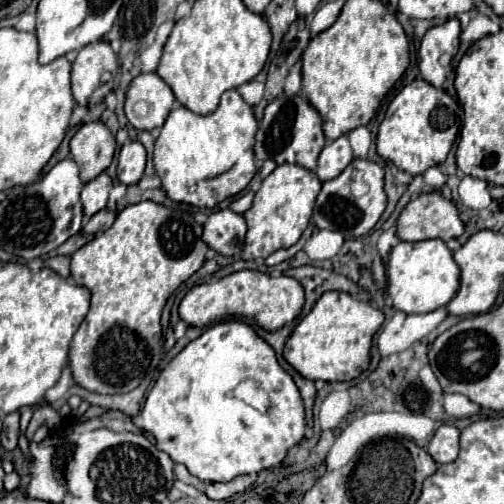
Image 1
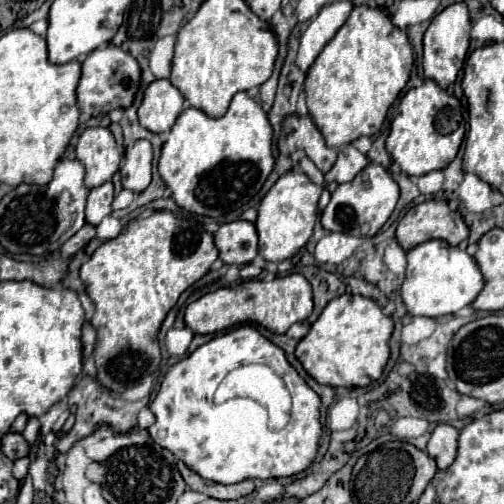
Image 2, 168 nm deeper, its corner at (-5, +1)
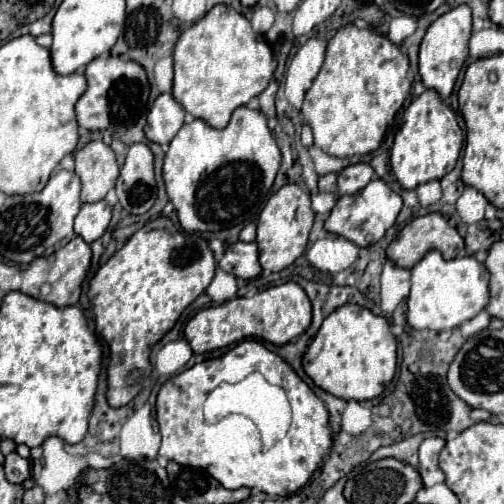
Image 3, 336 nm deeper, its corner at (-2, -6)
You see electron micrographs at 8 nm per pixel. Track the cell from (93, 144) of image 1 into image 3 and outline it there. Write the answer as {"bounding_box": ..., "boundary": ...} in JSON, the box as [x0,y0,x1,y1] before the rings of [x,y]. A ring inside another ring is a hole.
{"bounding_box":[75,140,119,202],"boundary":[[[101,140],[89,142],[85,148],[81,148],[75,154],[75,174],[81,180],[81,202],[103,200],[119,178],[119,164],[115,160],[115,152],[111,150],[111,146],[103,144]]]}

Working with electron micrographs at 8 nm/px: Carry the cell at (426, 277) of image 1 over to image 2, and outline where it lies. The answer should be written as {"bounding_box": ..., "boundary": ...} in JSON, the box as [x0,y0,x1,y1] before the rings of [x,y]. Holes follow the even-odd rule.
{"bounding_box":[402,239,484,317],"boundary":[[[432,239],[416,245],[406,253],[408,267],[402,281],[402,301],[410,315],[444,317],[470,305],[482,291],[484,281],[474,259],[460,247],[452,247],[442,239]]]}

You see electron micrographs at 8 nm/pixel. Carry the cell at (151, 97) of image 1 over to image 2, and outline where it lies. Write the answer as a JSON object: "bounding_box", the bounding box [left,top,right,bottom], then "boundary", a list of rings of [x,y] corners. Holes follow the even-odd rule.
{"bounding_box":[138,79,182,133],"boundary":[[[156,79],[146,87],[142,105],[138,107],[140,125],[152,133],[170,131],[182,113],[182,105],[182,93],[168,79]]]}

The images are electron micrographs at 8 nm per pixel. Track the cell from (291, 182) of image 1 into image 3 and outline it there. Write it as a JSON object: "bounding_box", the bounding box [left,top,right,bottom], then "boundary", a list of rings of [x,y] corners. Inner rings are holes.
{"bounding_box":[257,184,313,272],"boundary":[[[285,184],[279,192],[275,192],[269,202],[265,204],[259,224],[257,224],[257,246],[259,246],[259,262],[265,270],[281,272],[289,264],[293,264],[307,248],[309,230],[313,226],[313,210],[311,210],[311,196],[297,184]]]}

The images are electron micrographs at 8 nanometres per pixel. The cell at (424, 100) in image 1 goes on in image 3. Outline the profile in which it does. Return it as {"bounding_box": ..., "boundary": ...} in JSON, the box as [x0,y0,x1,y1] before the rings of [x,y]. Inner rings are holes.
{"bounding_box":[391,90,463,190],"boundary":[[[425,90],[413,98],[403,112],[403,126],[395,136],[391,150],[391,168],[405,190],[415,190],[429,180],[441,180],[453,170],[463,148],[463,132],[449,106],[445,106],[435,90]]]}

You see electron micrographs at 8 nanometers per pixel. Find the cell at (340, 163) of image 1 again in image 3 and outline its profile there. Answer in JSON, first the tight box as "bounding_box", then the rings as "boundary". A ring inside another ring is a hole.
{"bounding_box":[339,164,375,194],"boundary":[[[353,164],[353,166],[347,166],[341,174],[339,174],[339,194],[355,194],[359,190],[363,190],[371,180],[373,180],[375,172],[369,164]]]}

